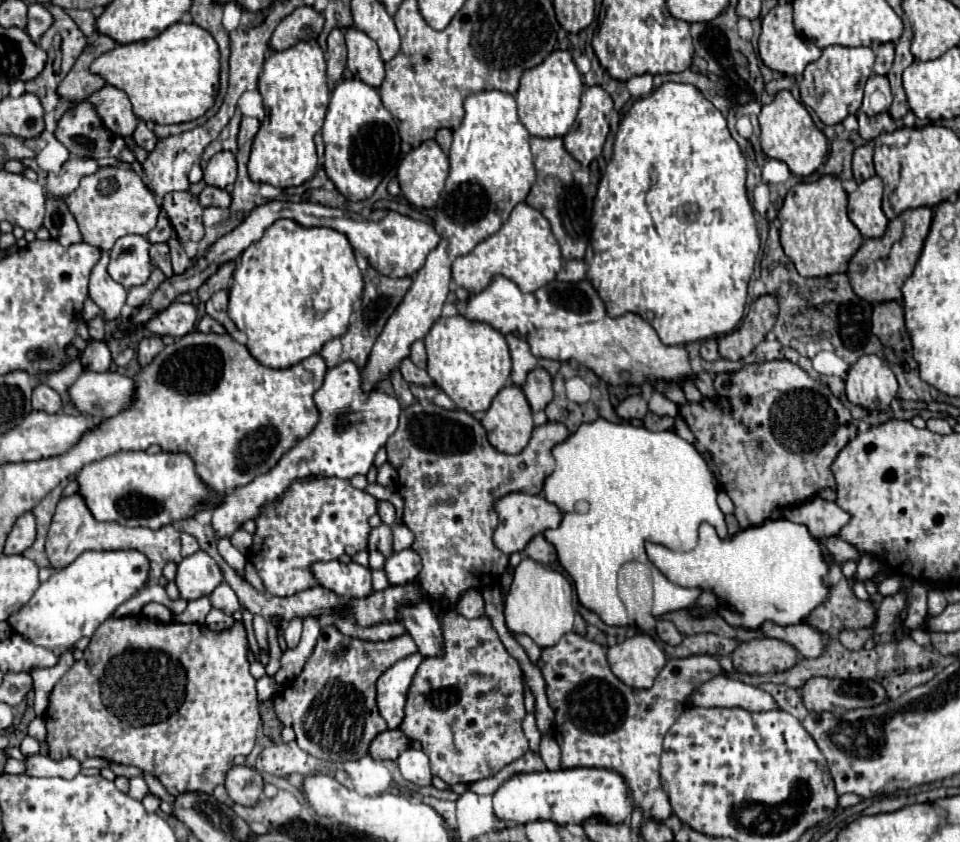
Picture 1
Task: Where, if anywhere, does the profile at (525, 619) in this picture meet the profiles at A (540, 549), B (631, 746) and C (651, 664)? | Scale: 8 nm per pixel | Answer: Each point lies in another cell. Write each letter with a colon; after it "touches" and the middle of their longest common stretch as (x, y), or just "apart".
A: touches (536, 561)
B: touches (558, 640)
C: apart

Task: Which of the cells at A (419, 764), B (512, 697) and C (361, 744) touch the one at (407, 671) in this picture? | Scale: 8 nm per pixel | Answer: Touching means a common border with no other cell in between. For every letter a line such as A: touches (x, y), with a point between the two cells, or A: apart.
A: apart
B: touches (408, 692)
C: touches (376, 688)

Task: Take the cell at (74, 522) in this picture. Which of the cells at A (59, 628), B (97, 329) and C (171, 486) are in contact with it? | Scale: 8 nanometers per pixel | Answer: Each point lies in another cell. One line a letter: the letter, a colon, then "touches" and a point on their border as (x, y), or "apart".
A: touches (113, 550)
B: apart
C: touches (118, 522)

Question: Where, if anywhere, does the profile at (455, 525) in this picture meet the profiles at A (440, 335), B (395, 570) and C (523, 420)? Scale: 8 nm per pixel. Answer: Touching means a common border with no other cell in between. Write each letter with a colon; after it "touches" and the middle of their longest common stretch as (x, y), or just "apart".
A: touches (464, 410)
B: touches (421, 560)
C: touches (496, 448)

